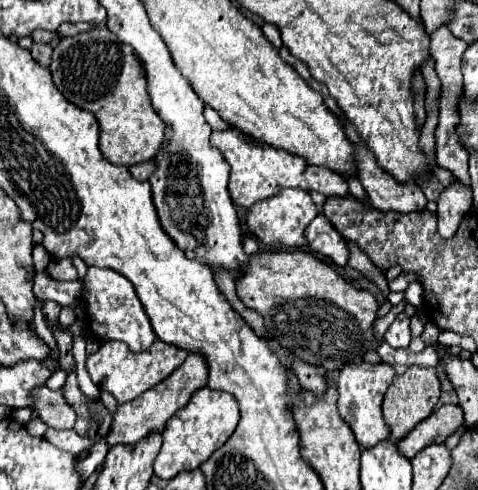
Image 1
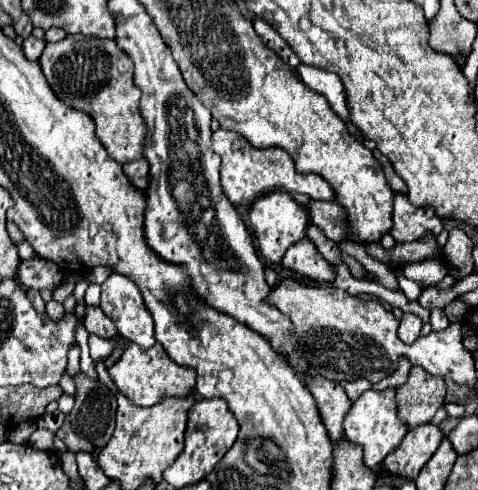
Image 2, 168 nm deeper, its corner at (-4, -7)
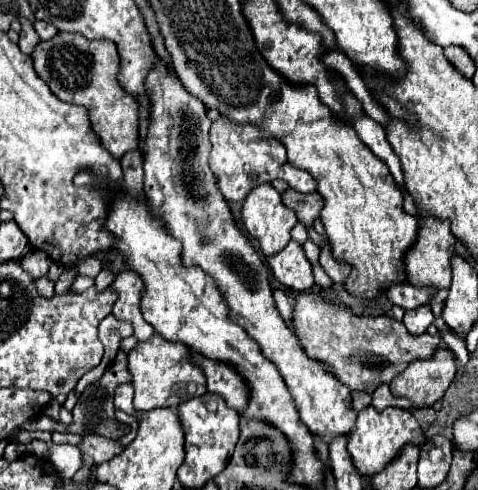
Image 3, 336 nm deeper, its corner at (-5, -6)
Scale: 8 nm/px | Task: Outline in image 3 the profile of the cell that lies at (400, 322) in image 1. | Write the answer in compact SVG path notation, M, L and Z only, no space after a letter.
M420 306L420 308L414 308L414 310L406 310L402 322L406 324L410 334L420 336L420 334L426 332L426 328L432 324L432 320L434 320L434 314L432 314L430 306Z

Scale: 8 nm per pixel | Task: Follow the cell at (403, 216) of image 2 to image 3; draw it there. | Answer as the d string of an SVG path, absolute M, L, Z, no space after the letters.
M420 216L418 218L418 238L404 254L408 282L412 282L414 286L432 284L436 288L448 288L450 286L450 258L454 254L454 242L456 238L450 232L450 222L434 218L434 216Z

